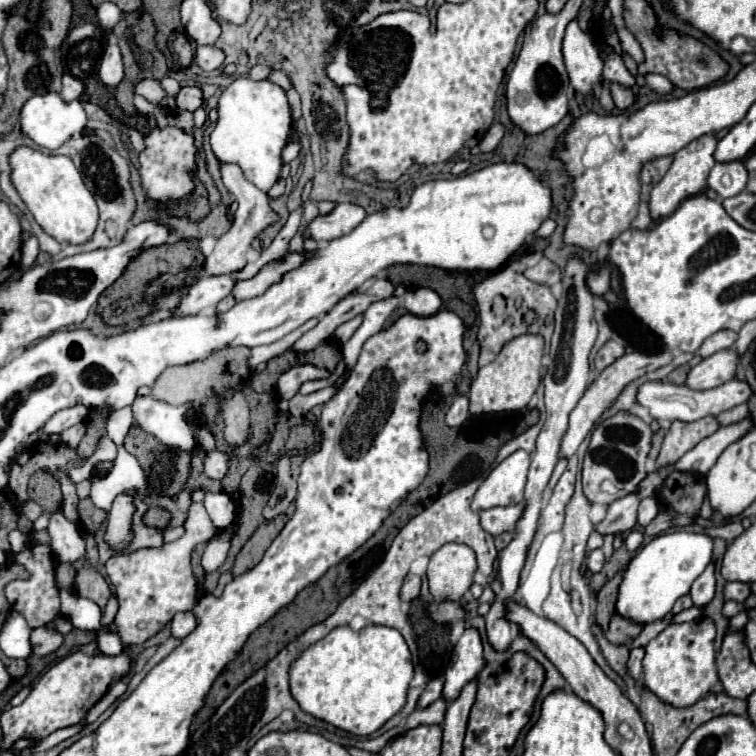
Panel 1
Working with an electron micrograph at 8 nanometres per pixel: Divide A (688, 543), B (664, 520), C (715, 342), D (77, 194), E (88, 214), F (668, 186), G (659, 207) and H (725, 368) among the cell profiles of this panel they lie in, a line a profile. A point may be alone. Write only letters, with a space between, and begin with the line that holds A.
A
B
C
D E
F G
H

